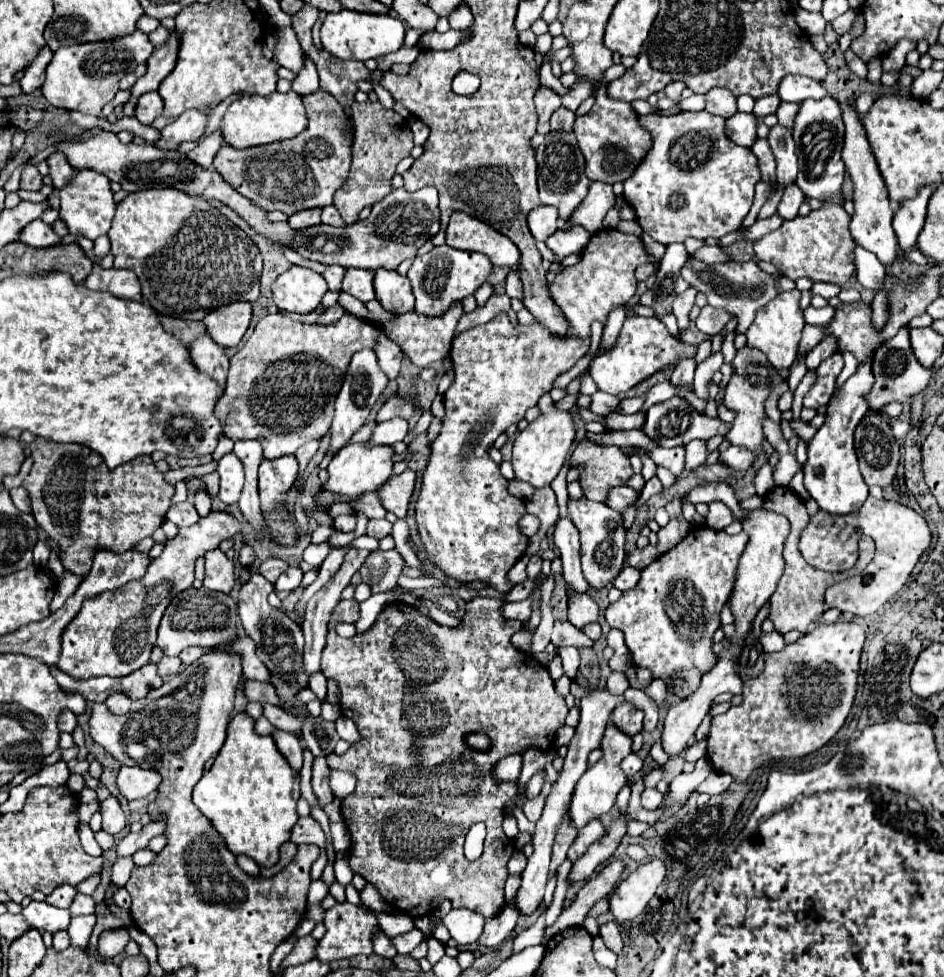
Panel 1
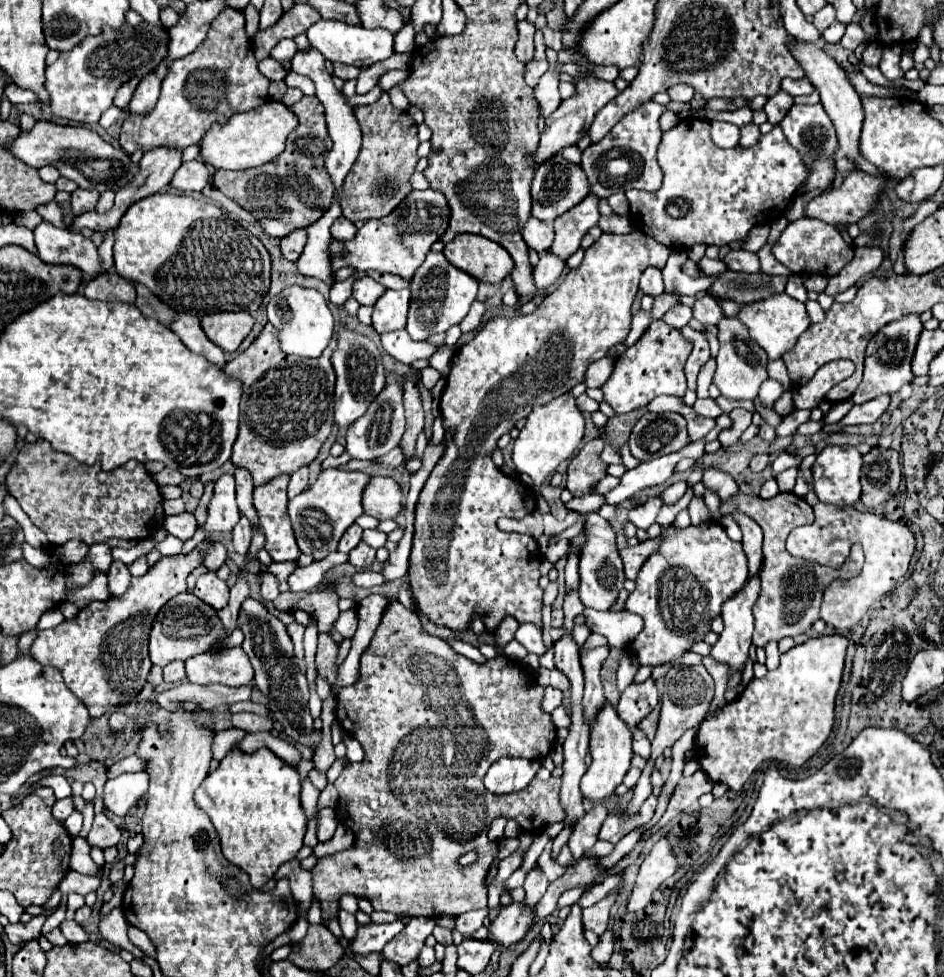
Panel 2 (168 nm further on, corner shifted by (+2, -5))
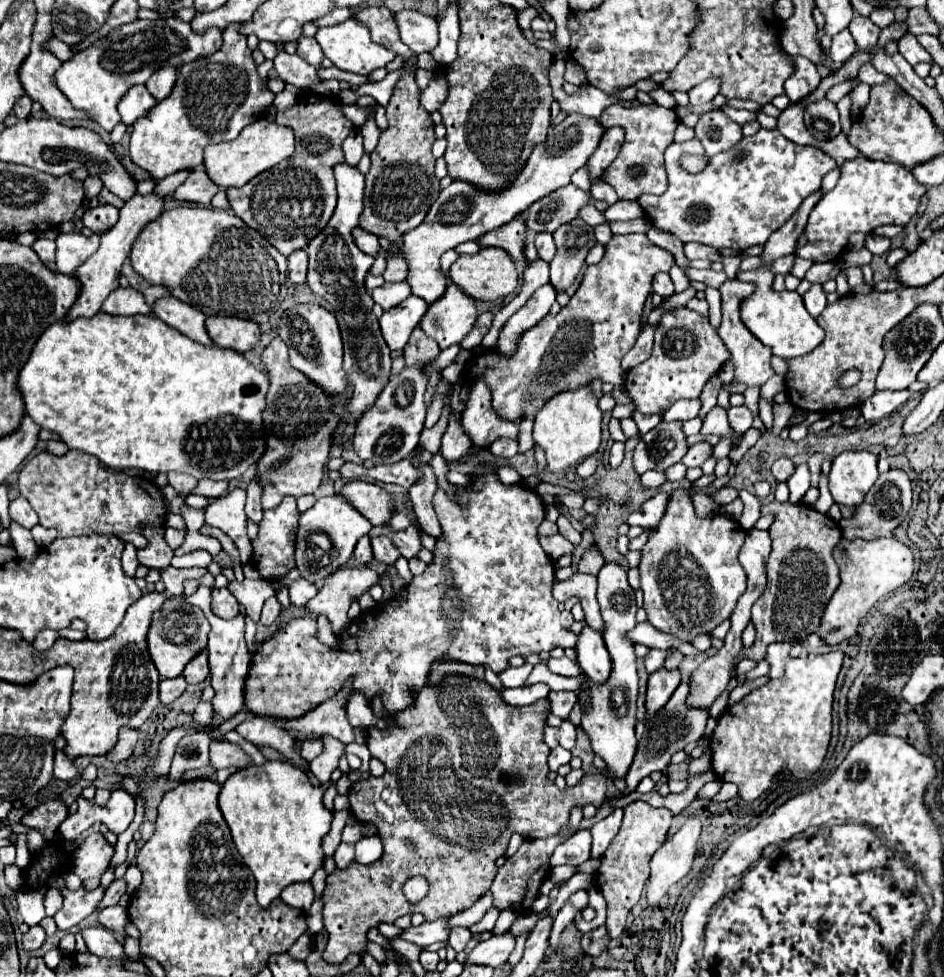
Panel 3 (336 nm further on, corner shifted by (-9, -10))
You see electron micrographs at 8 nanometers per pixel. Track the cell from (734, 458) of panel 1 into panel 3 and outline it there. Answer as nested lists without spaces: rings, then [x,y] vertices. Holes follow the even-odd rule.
[[[779,458],[779,460],[773,464],[771,474],[773,474],[779,482],[785,482],[785,480],[791,476],[793,468],[795,468],[795,464],[793,464],[789,458]]]

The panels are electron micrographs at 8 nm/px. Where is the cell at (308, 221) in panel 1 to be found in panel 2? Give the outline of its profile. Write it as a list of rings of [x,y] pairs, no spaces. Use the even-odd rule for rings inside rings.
[[[296,229],[284,239],[280,239],[280,251],[288,261],[296,261],[302,253],[304,243],[306,243],[306,229]]]

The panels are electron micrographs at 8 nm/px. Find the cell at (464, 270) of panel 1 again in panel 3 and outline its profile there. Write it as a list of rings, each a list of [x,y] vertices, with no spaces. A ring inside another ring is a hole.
[[[447,250],[441,256],[441,270],[447,276],[447,288],[445,288],[445,294],[439,300],[435,300],[433,304],[429,304],[425,316],[421,318],[421,324],[419,324],[421,330],[425,332],[425,336],[433,338],[439,344],[441,350],[447,348],[447,346],[451,346],[451,344],[459,344],[469,334],[469,330],[473,328],[473,324],[477,320],[477,302],[471,296],[467,296],[457,284],[453,284],[451,276],[449,276],[449,268],[451,268],[451,264],[453,264],[455,258],[457,258],[455,250]]]

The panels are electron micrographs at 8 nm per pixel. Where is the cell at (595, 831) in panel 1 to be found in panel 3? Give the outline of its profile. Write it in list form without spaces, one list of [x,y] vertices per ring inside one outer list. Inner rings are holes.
[[[615,808],[607,818],[599,820],[593,828],[591,828],[591,834],[593,834],[593,844],[591,844],[591,858],[601,858],[607,850],[607,846],[611,844],[611,840],[615,838],[615,832],[619,830],[621,826],[621,820],[623,820],[623,810],[621,808]]]

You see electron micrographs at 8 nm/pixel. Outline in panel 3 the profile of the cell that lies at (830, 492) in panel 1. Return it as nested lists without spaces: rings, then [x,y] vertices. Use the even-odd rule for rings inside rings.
[[[849,450],[833,460],[829,474],[829,490],[835,504],[857,508],[863,504],[867,492],[875,484],[877,458],[871,452]]]

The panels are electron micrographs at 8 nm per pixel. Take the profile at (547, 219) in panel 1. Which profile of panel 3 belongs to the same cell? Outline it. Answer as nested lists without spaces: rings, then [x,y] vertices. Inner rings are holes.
[[[541,232],[541,234],[535,234],[535,246],[537,246],[537,252],[543,260],[551,262],[555,252],[557,252],[557,246],[553,242],[553,236],[549,232]]]

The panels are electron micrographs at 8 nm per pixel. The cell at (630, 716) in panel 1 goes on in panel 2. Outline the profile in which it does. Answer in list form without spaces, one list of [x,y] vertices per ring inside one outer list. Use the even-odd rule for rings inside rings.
[[[652,677],[644,683],[632,683],[624,689],[618,703],[618,715],[628,727],[636,727],[658,703],[658,689]]]

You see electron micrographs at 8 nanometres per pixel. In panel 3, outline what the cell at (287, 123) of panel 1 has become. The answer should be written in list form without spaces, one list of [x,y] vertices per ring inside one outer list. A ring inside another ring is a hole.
[[[261,118],[253,124],[245,126],[235,140],[211,144],[205,148],[205,170],[213,182],[221,188],[229,186],[243,186],[263,170],[277,166],[279,162],[291,158],[295,152],[295,138],[293,130],[287,126],[279,126],[275,120]]]

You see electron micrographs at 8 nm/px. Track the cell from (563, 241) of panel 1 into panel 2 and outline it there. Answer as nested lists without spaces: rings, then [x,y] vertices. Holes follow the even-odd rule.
[[[540,253],[540,261],[538,265],[534,265],[534,283],[536,283],[536,293],[548,289],[550,285],[554,285],[564,269],[564,261],[558,259],[556,255],[550,253]]]

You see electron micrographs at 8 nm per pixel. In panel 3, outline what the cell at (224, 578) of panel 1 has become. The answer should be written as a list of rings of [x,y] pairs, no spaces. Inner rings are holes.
[[[213,588],[211,590],[211,610],[219,618],[233,618],[239,614],[239,602],[229,592],[229,588]]]

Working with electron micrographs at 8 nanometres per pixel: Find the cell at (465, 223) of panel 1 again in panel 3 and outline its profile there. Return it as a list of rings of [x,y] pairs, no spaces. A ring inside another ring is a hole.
[[[481,248],[477,254],[461,254],[451,264],[451,278],[453,278],[453,282],[459,288],[463,288],[465,294],[473,296],[475,300],[497,300],[497,298],[505,298],[519,284],[515,262],[501,248]]]

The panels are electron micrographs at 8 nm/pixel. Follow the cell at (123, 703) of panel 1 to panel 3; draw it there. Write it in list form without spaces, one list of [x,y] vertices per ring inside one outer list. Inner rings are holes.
[[[123,726],[119,730],[119,738],[115,742],[115,746],[105,754],[109,760],[113,762],[121,762],[121,760],[127,760],[131,754],[133,754],[133,748],[137,744],[137,736],[139,732],[135,728],[129,728],[129,726]]]

